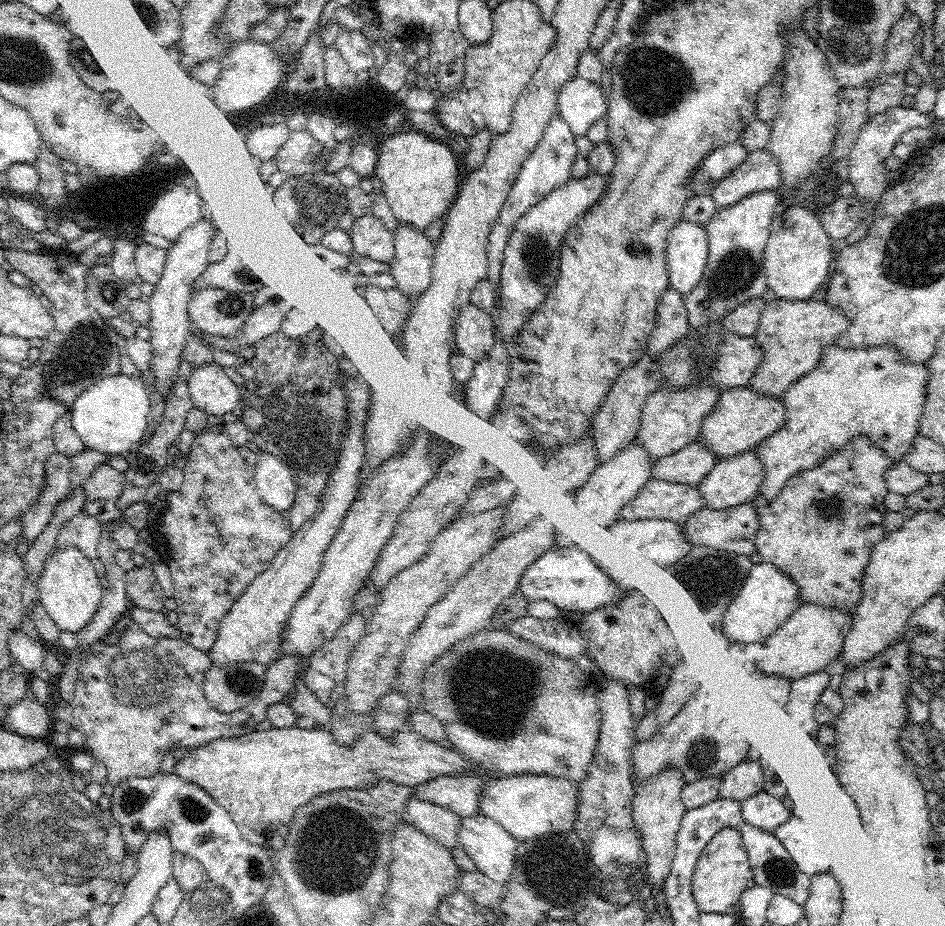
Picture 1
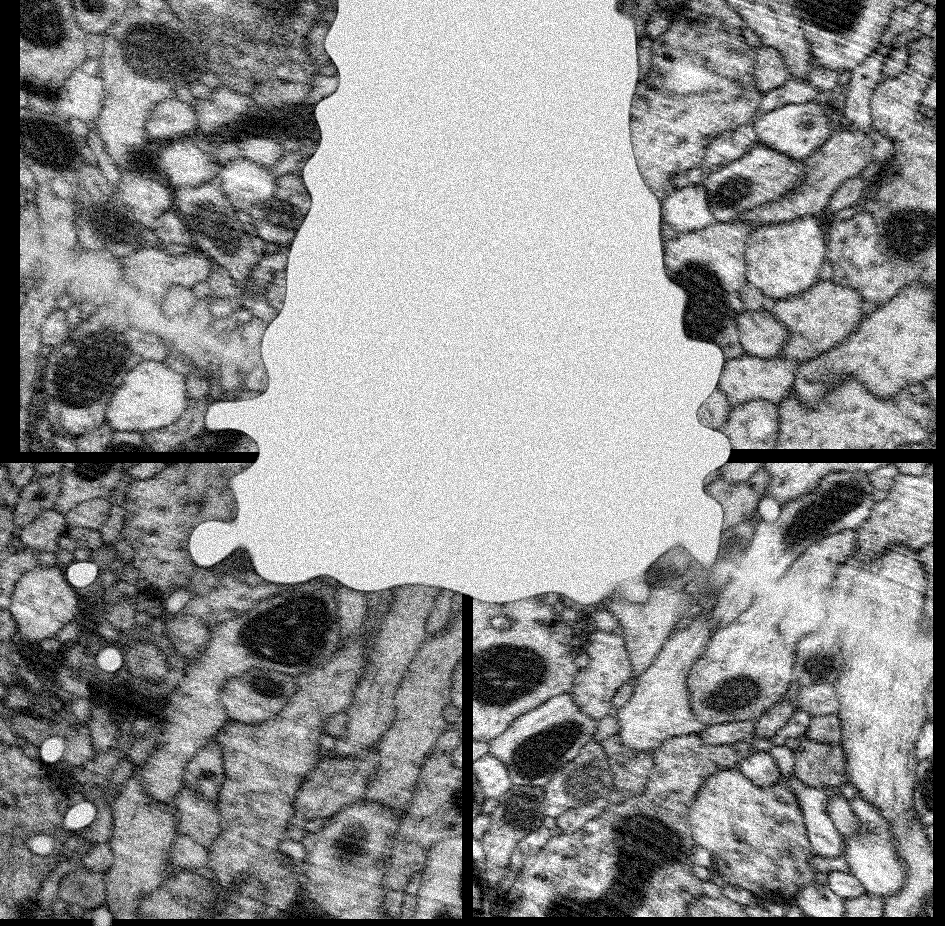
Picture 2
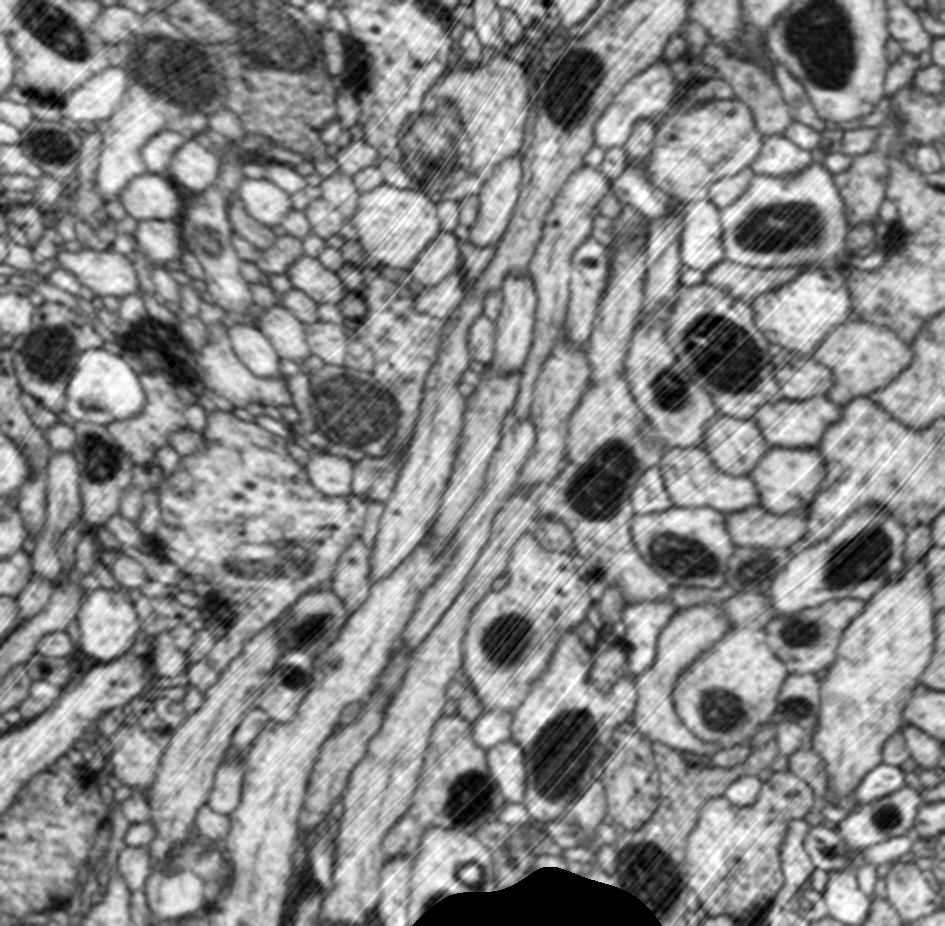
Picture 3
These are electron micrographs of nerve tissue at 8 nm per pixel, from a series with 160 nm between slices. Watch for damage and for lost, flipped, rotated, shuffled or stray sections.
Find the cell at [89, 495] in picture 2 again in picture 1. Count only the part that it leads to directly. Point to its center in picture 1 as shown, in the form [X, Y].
[105, 485]

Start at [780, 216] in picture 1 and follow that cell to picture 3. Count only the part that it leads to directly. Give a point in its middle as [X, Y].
[795, 319]

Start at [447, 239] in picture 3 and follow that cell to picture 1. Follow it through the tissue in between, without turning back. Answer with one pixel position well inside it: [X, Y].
[412, 269]

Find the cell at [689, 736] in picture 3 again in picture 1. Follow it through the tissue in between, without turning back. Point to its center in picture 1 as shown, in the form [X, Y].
[658, 810]

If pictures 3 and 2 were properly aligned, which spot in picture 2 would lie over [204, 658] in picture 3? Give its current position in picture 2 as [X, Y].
[153, 660]

